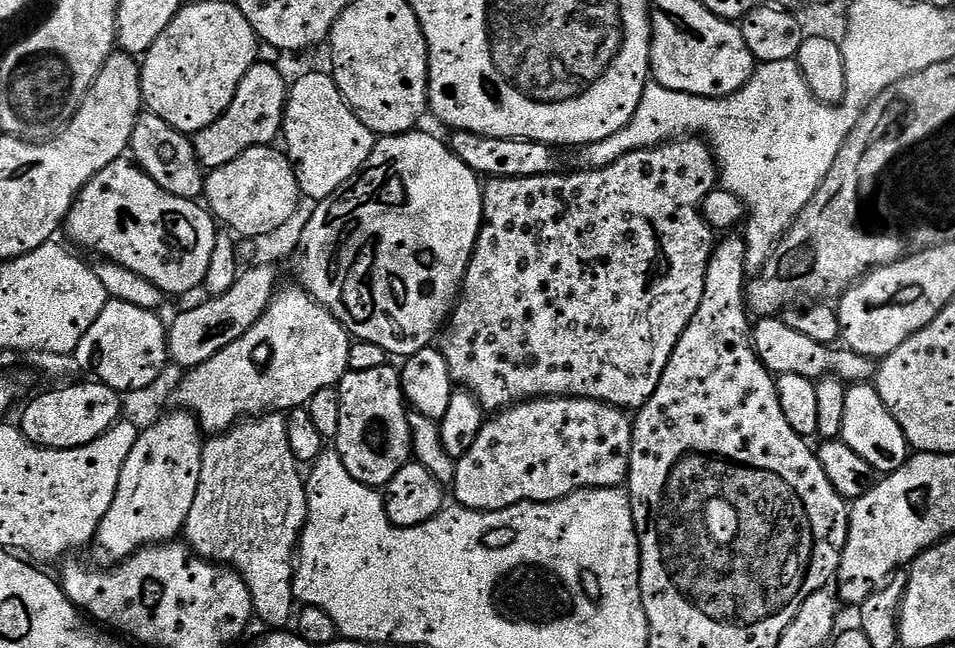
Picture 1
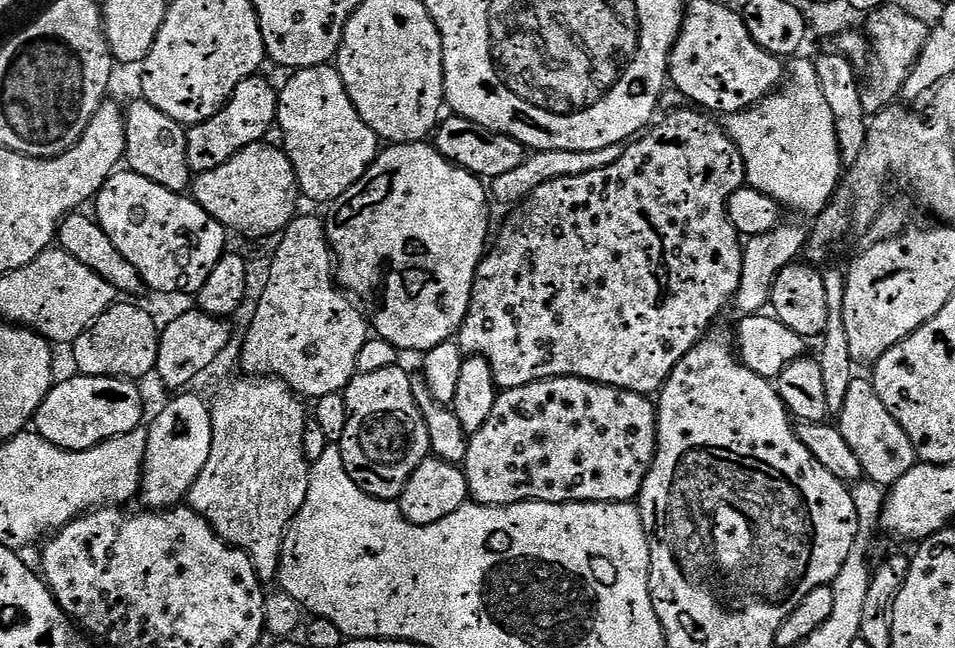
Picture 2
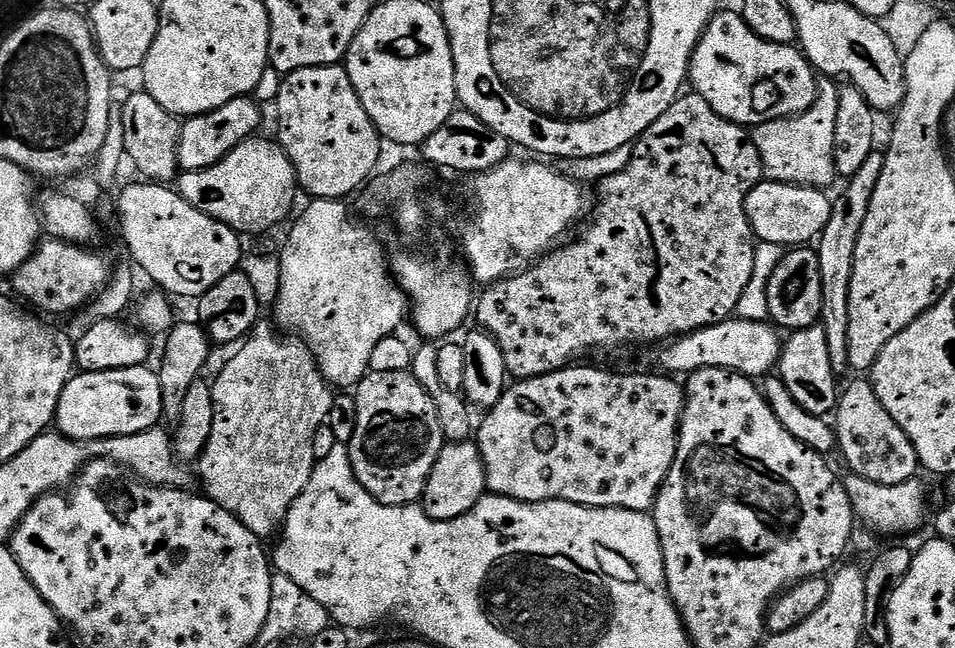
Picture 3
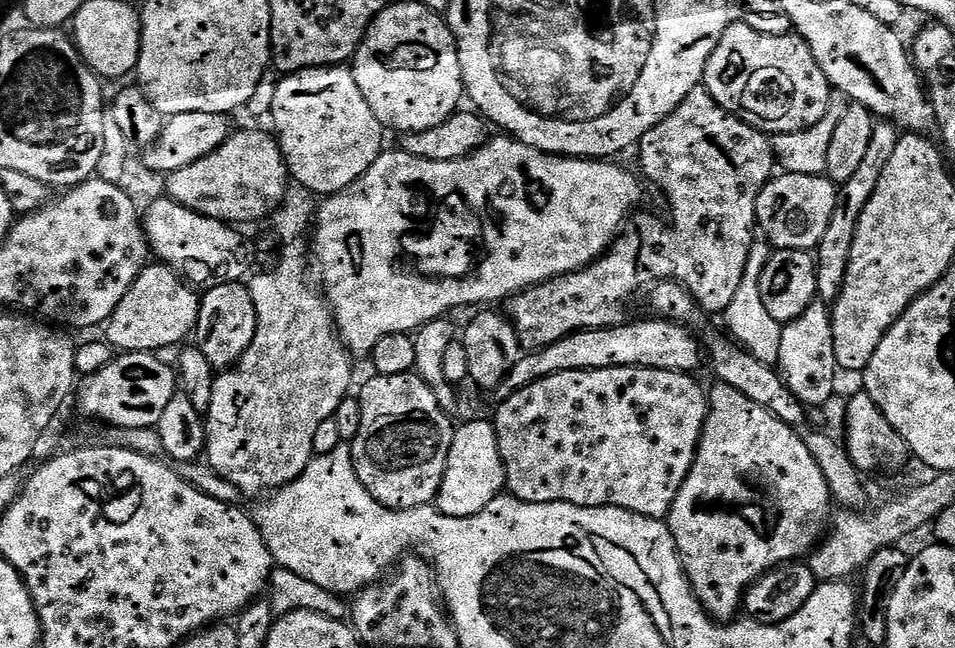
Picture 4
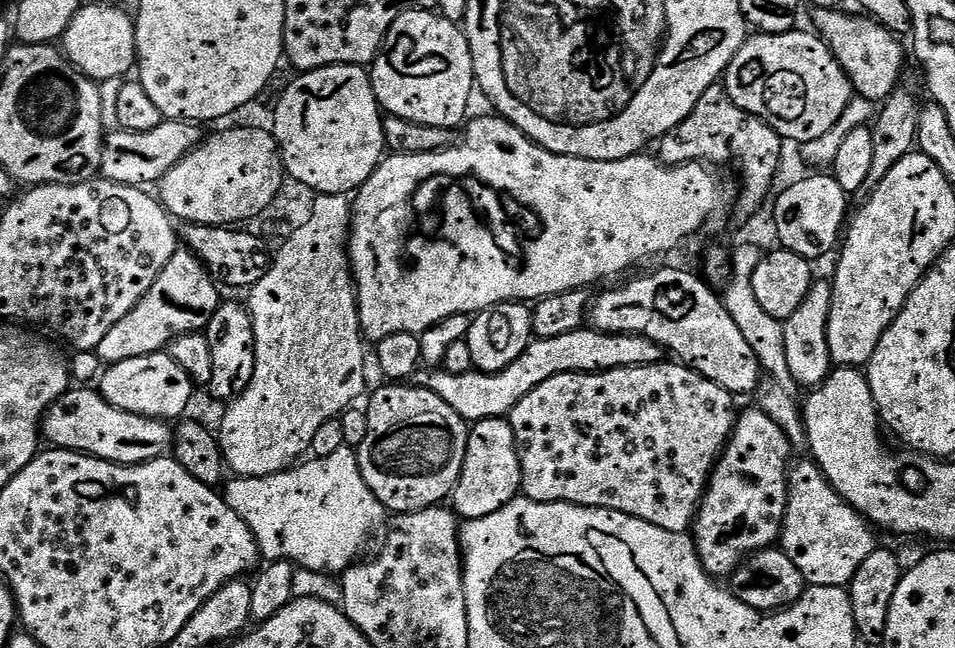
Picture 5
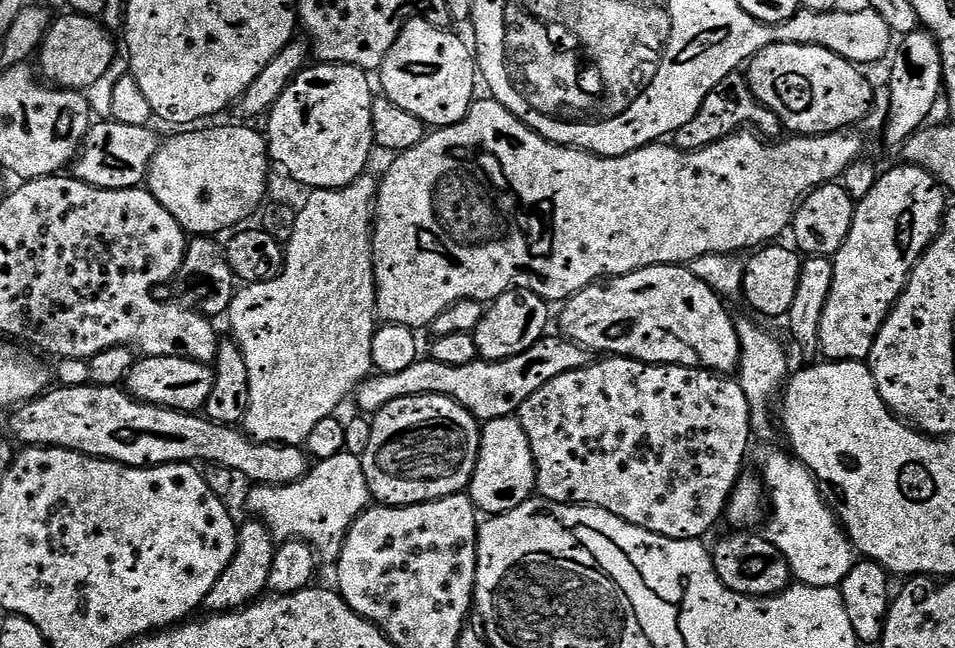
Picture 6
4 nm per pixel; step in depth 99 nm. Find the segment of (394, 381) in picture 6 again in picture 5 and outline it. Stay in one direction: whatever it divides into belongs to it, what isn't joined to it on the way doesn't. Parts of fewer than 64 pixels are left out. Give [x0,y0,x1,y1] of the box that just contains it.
[414,326,665,422]

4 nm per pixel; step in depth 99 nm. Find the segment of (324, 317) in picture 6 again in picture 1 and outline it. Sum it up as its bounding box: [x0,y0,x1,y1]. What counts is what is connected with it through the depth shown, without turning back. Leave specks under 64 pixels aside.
[182,414,308,626]

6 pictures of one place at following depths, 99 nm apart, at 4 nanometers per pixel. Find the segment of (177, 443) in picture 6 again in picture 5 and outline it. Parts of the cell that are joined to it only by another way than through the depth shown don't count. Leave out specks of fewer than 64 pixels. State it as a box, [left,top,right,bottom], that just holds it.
[42,386,174,464]

